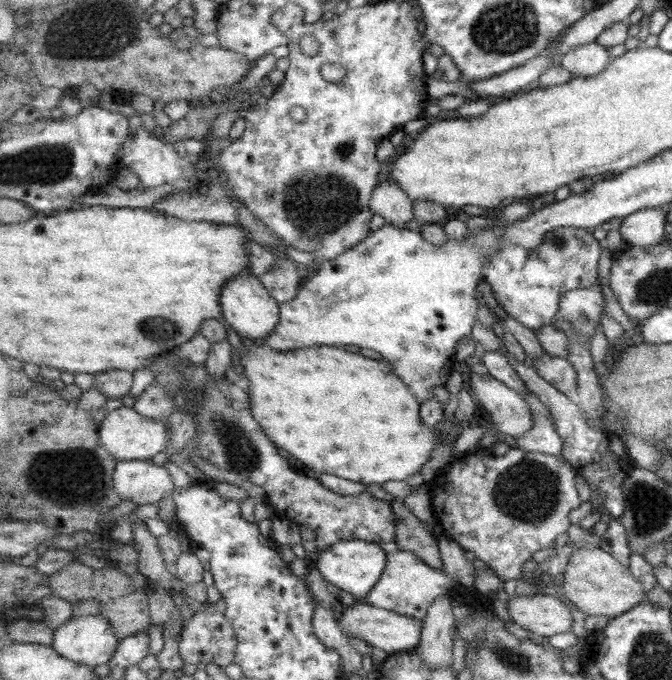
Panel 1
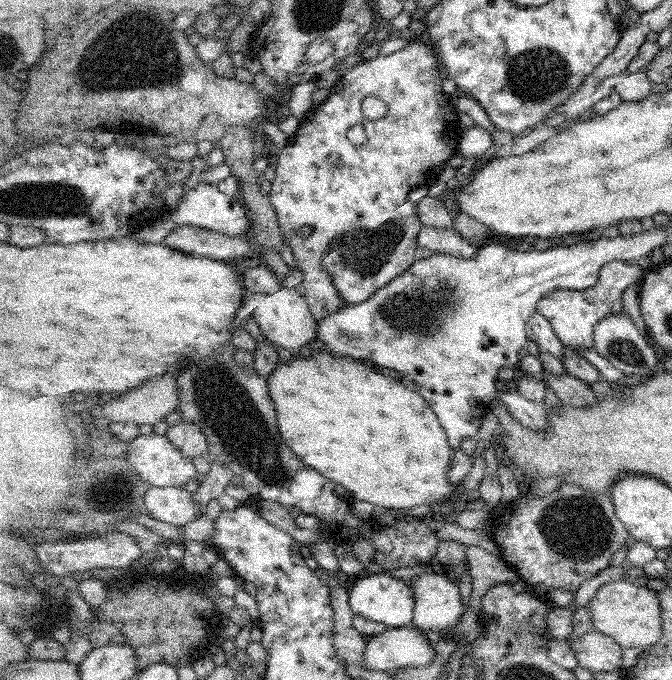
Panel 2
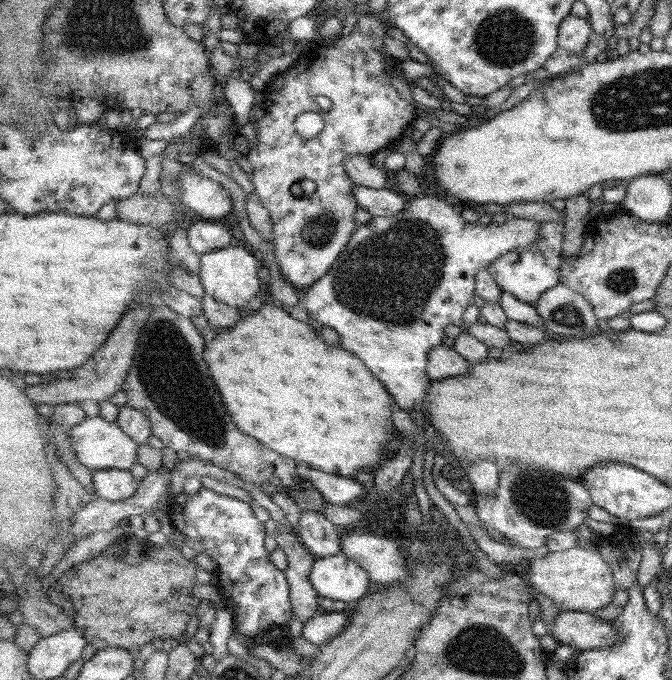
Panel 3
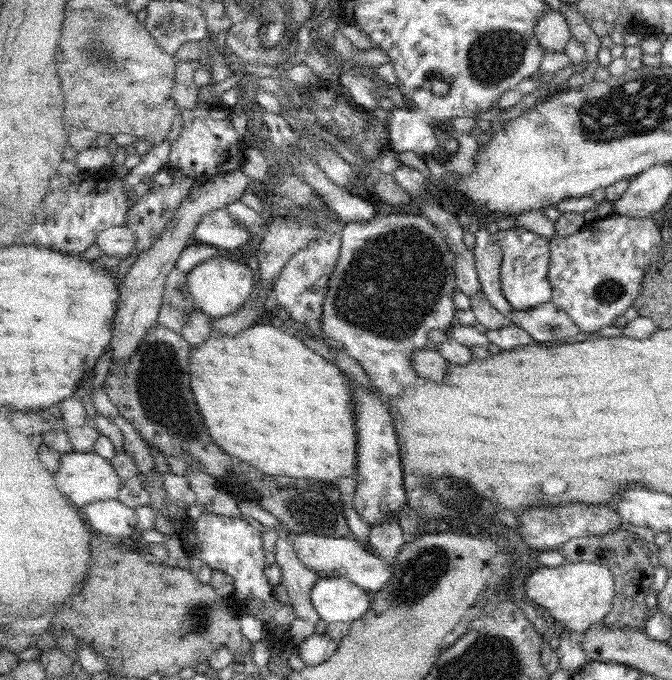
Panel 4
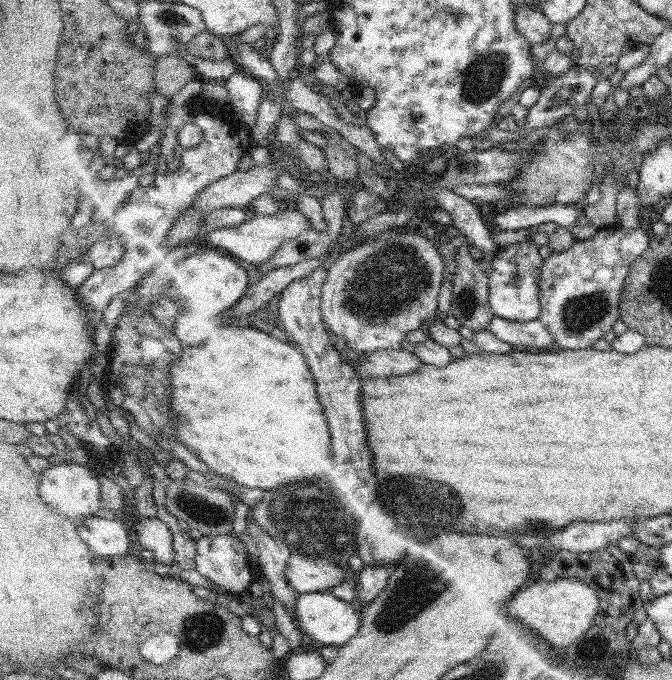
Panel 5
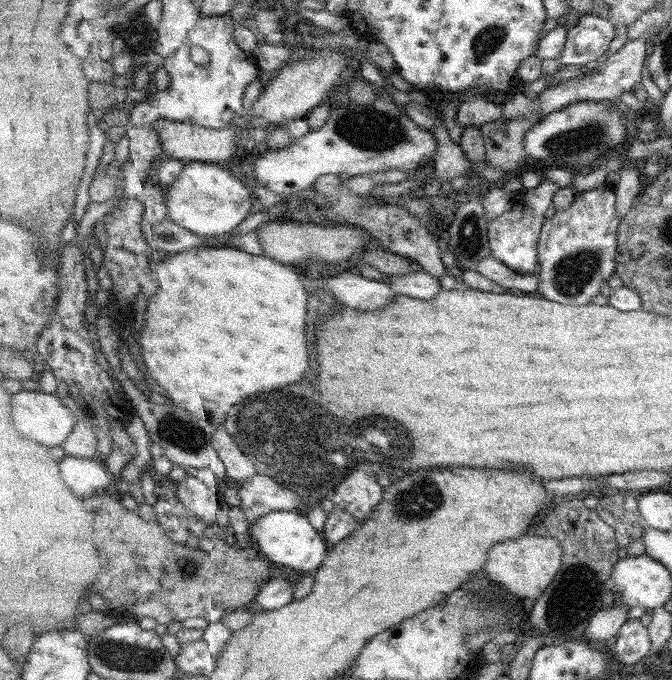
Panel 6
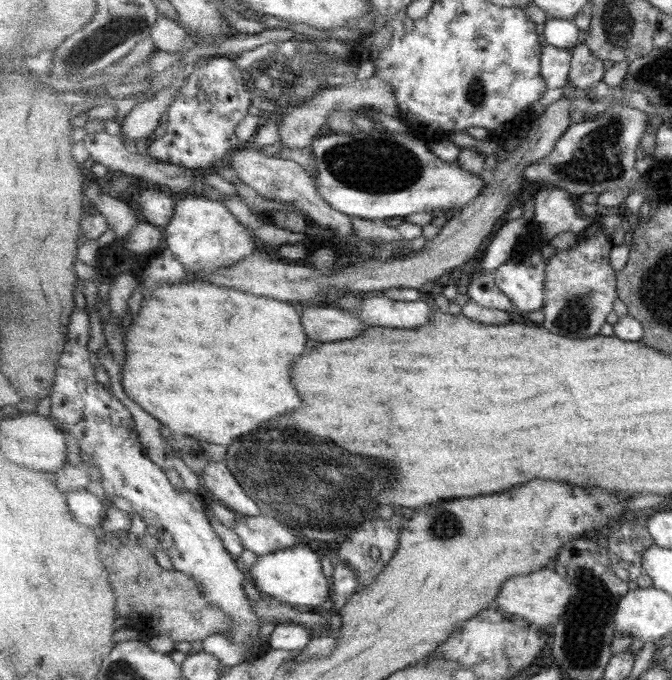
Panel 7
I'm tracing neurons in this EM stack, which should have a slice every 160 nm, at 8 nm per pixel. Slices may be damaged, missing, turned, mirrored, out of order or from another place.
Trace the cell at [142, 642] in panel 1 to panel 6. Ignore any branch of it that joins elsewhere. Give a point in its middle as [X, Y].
[58, 664]

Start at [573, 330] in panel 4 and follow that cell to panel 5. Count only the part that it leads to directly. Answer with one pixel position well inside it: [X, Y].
[534, 334]

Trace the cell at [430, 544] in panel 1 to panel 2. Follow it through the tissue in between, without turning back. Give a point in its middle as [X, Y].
[451, 561]

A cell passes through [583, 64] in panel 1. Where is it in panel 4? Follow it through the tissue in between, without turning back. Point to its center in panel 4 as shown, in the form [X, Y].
[552, 31]

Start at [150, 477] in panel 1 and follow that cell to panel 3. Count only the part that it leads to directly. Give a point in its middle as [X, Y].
[112, 485]

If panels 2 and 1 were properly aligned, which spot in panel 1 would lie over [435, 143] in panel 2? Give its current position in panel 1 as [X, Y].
[401, 104]

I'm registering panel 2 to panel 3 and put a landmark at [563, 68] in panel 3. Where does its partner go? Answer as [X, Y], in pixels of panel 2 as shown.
[616, 101]

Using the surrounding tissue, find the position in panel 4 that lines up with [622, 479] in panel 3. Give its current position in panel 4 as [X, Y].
[627, 487]

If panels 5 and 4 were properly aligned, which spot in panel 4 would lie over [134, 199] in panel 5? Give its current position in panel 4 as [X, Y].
[140, 194]

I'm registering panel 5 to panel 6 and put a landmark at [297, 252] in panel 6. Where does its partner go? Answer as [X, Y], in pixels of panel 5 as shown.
[294, 320]

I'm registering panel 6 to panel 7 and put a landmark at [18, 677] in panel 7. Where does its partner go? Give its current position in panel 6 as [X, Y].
[0, 648]

